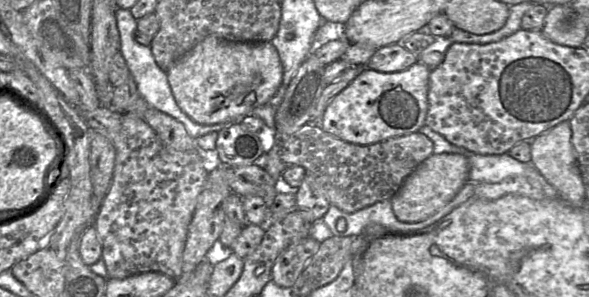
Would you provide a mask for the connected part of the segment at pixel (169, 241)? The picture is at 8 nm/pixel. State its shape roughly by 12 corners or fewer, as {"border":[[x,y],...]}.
{"border":[[73,105],[115,148],[107,277],[182,274],[208,171],[141,114]]}

